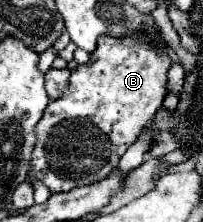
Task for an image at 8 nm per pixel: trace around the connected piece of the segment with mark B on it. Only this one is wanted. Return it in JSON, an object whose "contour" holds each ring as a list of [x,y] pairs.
{"contour":[[[146,28],[138,34],[126,34],[124,38],[100,36],[90,60],[72,72],[66,92],[48,104],[44,118],[38,122],[30,172],[52,192],[68,192],[72,188],[88,186],[106,178],[118,166],[120,156],[130,148],[130,144],[134,144],[144,124],[148,124],[162,106],[168,84],[166,74],[170,66],[172,58],[168,50],[162,44],[156,50],[156,42],[150,38]]]}

